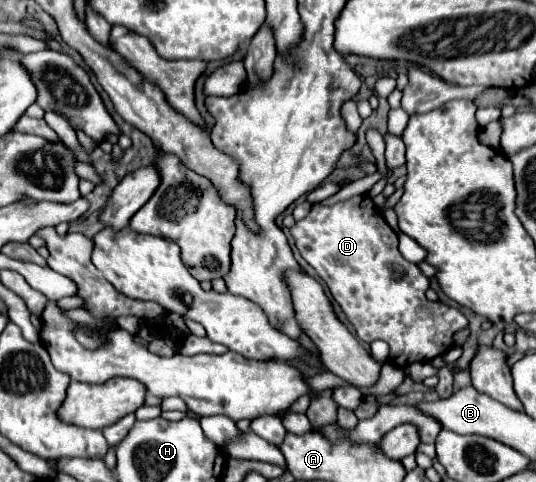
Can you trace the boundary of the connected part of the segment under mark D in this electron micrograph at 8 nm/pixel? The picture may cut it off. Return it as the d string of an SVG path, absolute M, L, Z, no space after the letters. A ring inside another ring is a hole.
M355 196L347 202L333 206L313 204L307 218L299 220L291 234L301 256L315 268L319 278L327 284L333 298L339 302L347 320L353 324L357 336L363 342L385 340L391 346L391 362L395 366L409 366L413 362L429 362L435 356L445 354L453 346L453 334L467 326L467 318L459 308L431 302L425 292L429 288L429 278L421 270L407 262L397 250L397 234L389 230L389 224L383 218L383 212L373 204L369 196Z

